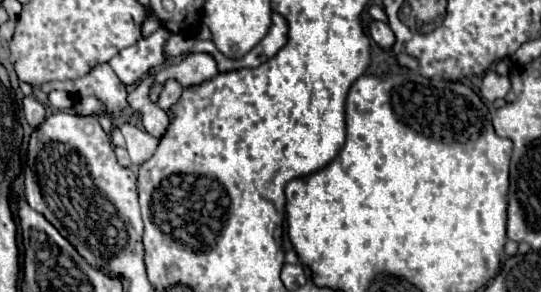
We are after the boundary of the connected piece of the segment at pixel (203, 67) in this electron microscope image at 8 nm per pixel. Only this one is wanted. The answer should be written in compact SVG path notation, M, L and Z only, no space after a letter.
M190 53L178 65L159 67L152 72L156 73L156 77L151 89L155 85L164 84L166 79L176 79L182 87L188 87L212 79L218 73L218 65L216 59L208 53Z

